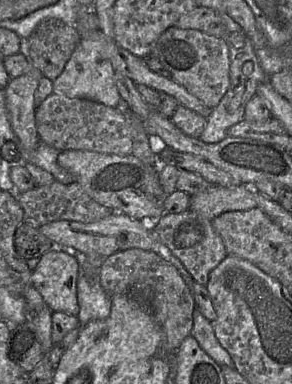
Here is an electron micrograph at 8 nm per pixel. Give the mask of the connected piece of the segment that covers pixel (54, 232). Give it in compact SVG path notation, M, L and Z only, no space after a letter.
M110 213L108 216L91 223L78 221L55 221L39 226L40 232L49 238L54 244L69 249L85 260L104 260L118 251L139 248L152 251L172 264L179 272L183 280L192 287L193 278L187 272L180 260L175 257L169 248L161 241L153 228L153 223L133 219L121 213Z

